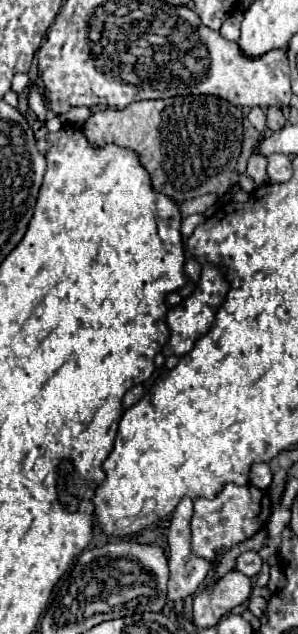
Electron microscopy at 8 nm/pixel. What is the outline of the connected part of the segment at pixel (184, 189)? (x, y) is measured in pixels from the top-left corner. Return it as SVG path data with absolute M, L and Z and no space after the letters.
M188 95L154 101L136 101L124 109L96 111L84 123L90 143L120 143L132 147L148 173L156 191L164 191L176 201L188 201L206 193L224 195L236 181L236 161L242 149L244 111L214 95Z

